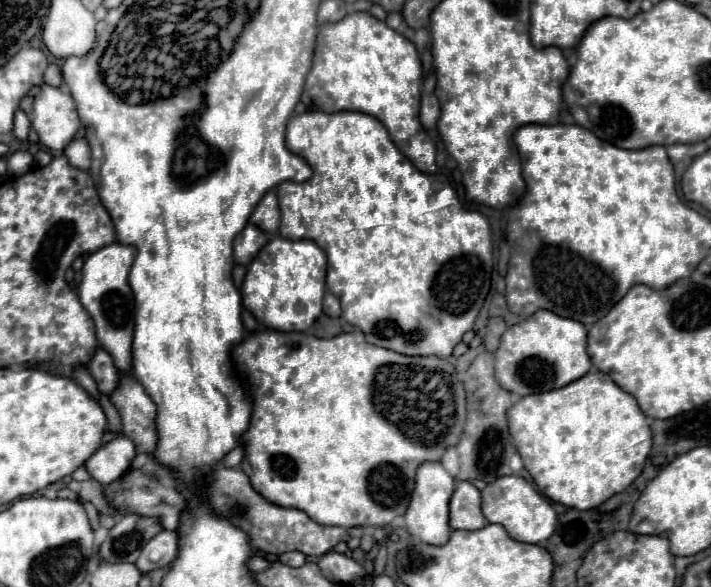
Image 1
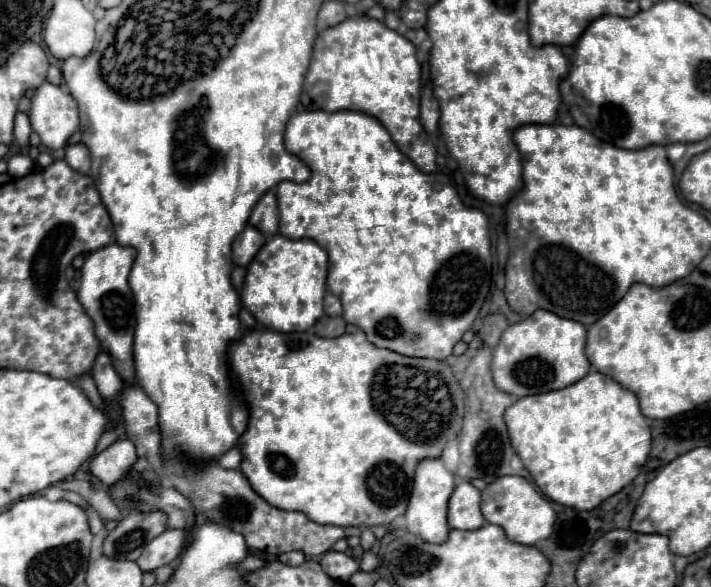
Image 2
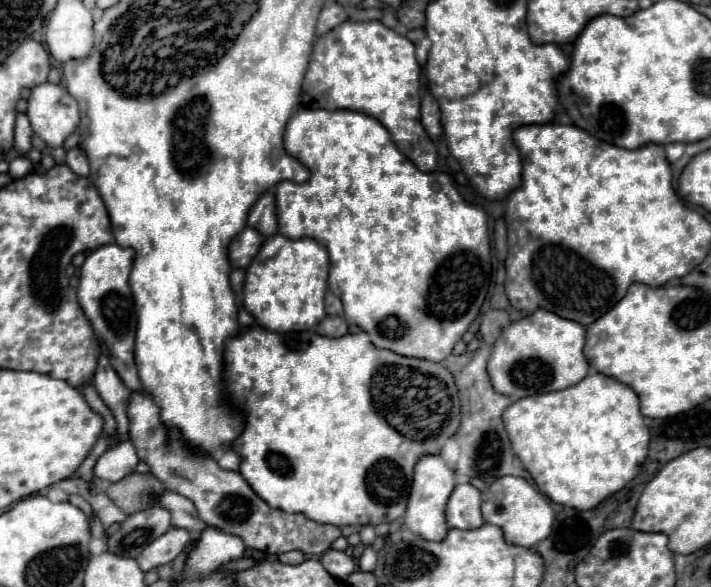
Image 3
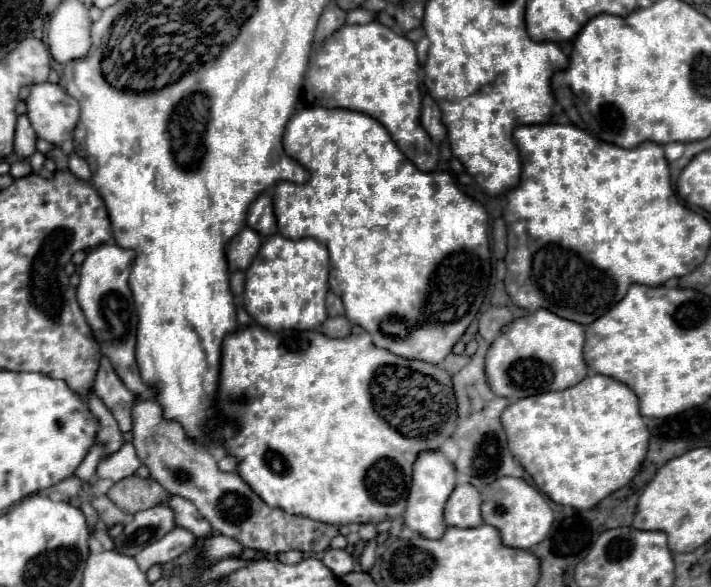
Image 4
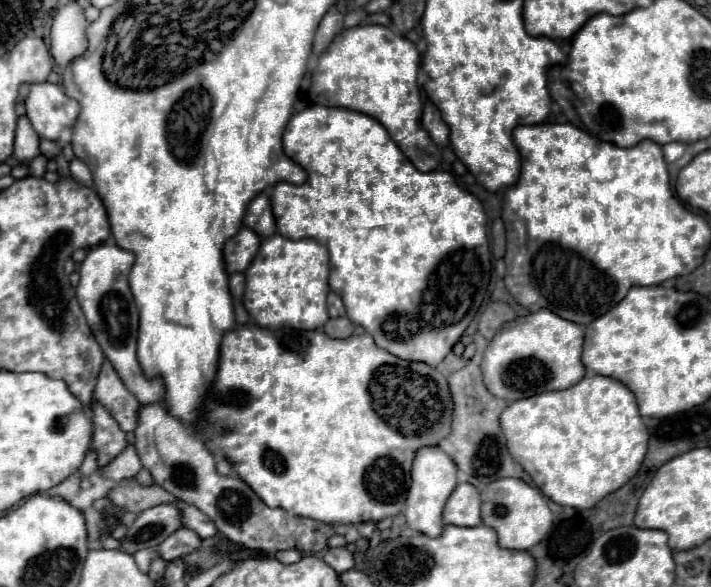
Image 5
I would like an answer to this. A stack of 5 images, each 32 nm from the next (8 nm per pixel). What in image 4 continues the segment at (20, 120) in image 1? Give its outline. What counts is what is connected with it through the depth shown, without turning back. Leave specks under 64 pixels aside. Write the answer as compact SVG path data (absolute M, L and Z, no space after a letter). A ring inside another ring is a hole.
M18 116L16 138L14 138L14 154L20 160L26 160L34 152L36 152L36 132L32 130L28 116Z

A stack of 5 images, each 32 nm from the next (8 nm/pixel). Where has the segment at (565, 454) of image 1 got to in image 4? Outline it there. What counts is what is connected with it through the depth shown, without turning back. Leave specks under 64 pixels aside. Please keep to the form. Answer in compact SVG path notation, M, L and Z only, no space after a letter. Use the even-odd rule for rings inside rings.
M590 374L576 386L562 392L544 392L520 398L502 412L500 420L508 436L512 456L520 460L540 492L544 492L552 502L572 506L576 510L594 508L602 498L626 486L638 474L650 438L650 432L638 412L636 394L626 384L602 374Z

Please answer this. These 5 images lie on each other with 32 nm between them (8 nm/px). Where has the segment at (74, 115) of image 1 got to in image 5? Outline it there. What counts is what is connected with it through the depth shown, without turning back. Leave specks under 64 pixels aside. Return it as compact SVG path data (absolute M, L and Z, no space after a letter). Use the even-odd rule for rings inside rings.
M50 82L30 84L24 106L34 130L48 140L58 140L62 128L76 122L80 108L76 100L68 98L58 84Z

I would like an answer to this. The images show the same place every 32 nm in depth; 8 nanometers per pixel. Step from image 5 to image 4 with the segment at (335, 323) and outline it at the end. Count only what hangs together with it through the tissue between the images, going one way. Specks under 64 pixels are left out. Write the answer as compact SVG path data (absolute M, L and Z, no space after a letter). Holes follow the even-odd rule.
M336 316L336 318L328 318L320 326L320 332L330 338L346 338L352 332L352 324L348 322L346 316Z

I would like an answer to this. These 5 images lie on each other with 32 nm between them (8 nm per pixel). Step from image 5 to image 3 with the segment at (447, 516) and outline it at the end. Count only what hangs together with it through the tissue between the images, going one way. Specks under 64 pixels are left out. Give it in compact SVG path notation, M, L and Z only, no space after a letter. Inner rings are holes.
M458 484L448 498L446 524L450 528L472 530L484 524L480 514L480 492L472 484Z

